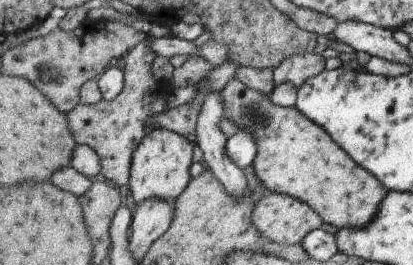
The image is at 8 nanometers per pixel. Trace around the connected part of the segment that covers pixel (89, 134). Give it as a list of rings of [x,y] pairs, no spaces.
[[[147,36],[146,40],[139,44],[134,50],[124,57],[125,67],[124,71],[126,74],[126,84],[122,93],[114,100],[102,99],[96,104],[82,104],[80,103],[74,110],[71,110],[67,114],[67,119],[69,120],[69,126],[71,128],[72,134],[75,136],[75,141],[80,145],[88,145],[93,148],[96,152],[97,162],[101,164],[102,170],[101,174],[114,184],[122,187],[130,187],[131,184],[131,164],[132,157],[134,157],[135,150],[139,148],[139,144],[143,141],[143,138],[147,136],[148,133],[152,132],[158,127],[150,127],[147,124],[147,120],[158,113],[164,112],[166,110],[166,102],[164,102],[164,97],[168,92],[168,88],[172,84],[162,84],[160,81],[156,81],[153,77],[153,62],[158,56],[151,49],[149,40],[152,36]]]

